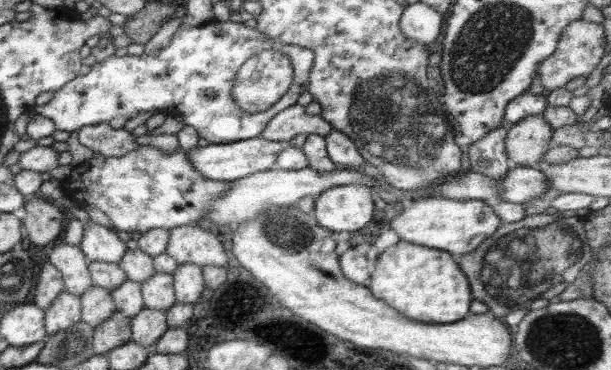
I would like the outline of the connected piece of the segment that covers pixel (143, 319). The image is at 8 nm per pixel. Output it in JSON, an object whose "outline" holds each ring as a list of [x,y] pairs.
{"outline":[[[144,307],[134,318],[130,318],[131,340],[146,349],[156,344],[156,340],[164,334],[166,328],[168,325],[164,310]]]}

